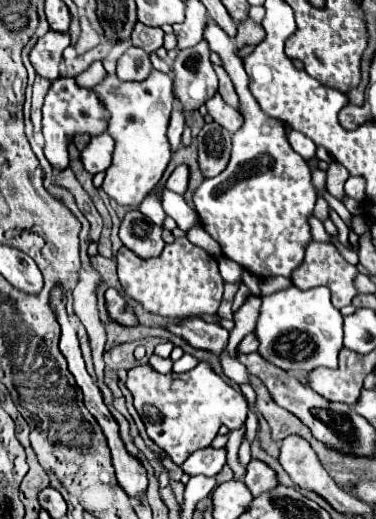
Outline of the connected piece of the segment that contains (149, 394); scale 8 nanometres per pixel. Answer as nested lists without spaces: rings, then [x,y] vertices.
[[[204,360],[184,374],[160,374],[150,364],[134,366],[128,370],[126,386],[134,396],[134,406],[146,424],[148,436],[176,464],[184,464],[196,450],[210,446],[222,424],[236,430],[246,422],[246,396],[218,376]]]

